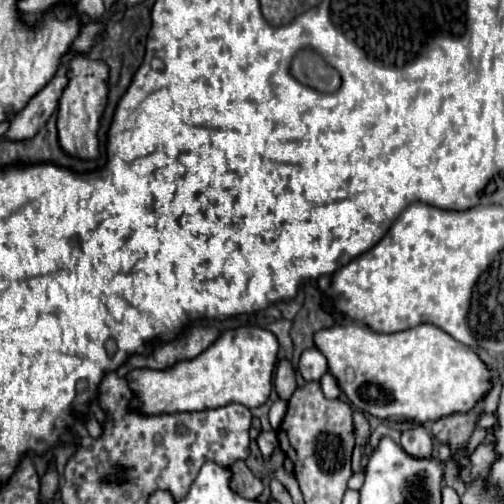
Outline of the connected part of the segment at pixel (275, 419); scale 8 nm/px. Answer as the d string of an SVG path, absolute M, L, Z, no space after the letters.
M278 399L271 406L268 416L273 430L279 429L280 424L282 423L285 417L286 411L287 411L287 402L282 399Z

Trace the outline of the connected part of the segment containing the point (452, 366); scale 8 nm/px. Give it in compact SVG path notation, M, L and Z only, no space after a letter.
M362 322L342 326L338 324L318 330L314 334L314 346L326 356L328 372L336 378L340 390L356 408L392 422L424 424L452 412L468 412L468 408L474 408L482 400L484 392L488 392L498 378L498 372L488 372L488 368L484 368L484 362L476 356L472 348L456 342L452 336L448 336L434 324L418 324L414 328L394 334L374 332Z

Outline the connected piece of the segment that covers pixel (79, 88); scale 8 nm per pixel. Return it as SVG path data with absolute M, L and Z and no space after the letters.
M76 56L72 64L66 68L68 84L60 96L58 104L58 144L62 152L80 160L96 160L100 156L98 128L102 114L108 104L108 66L100 60L86 60L84 56Z

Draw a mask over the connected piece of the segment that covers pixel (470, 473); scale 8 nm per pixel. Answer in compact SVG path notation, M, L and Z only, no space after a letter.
M486 438L472 454L472 464L468 470L460 470L460 478L464 480L464 484L470 484L476 474L484 474L498 458L498 452L496 452L496 442L494 438Z

